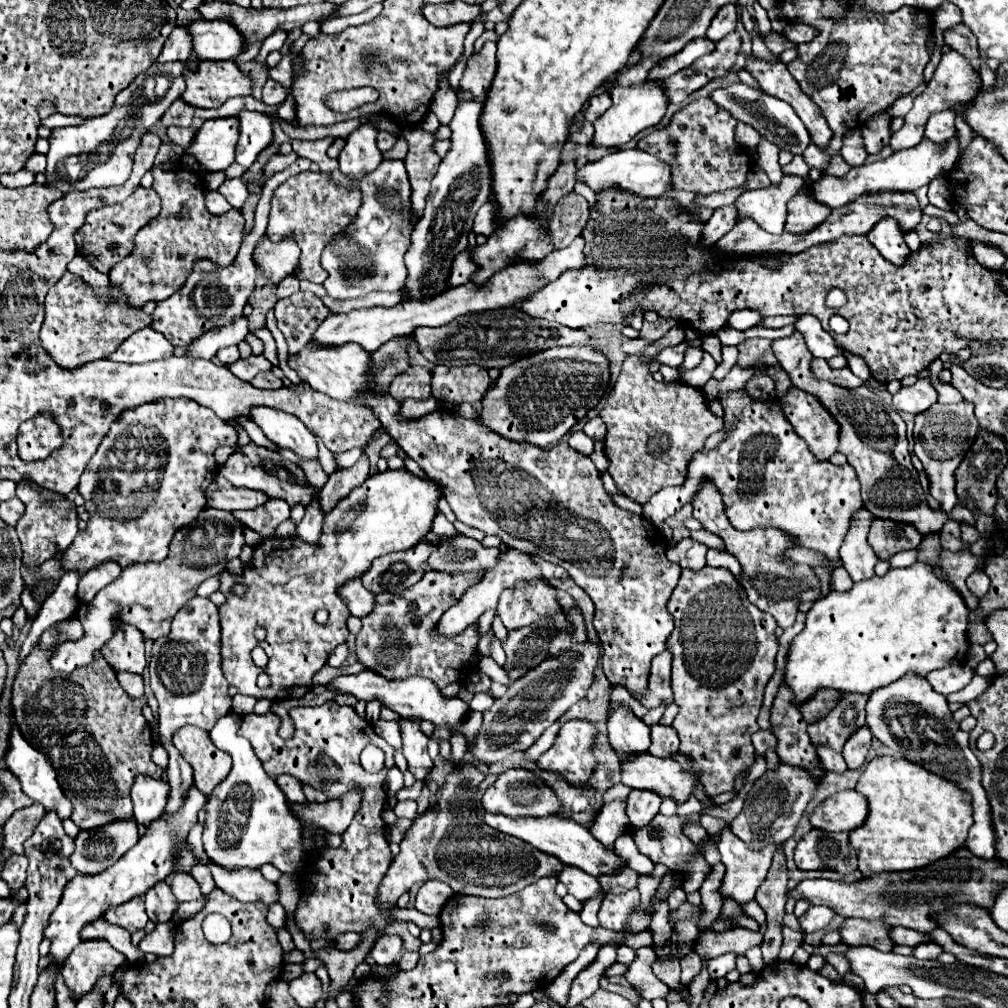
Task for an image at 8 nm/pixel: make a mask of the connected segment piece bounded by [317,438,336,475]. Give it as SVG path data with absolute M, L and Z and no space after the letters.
M317 438L317 442L319 446L318 460L321 463L324 473L326 475L330 475L336 469L336 462L334 460L333 453L325 447L321 438Z

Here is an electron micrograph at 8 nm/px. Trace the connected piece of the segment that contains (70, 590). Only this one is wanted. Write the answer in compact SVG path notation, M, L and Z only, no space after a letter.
M67 572L61 580L57 590L45 600L45 604L41 606L33 628L29 632L29 636L23 642L18 661L19 666L23 664L23 658L29 655L33 646L36 644L41 632L45 632L45 628L51 628L55 622L69 618L75 612L75 598L77 598L77 582L79 582L79 574L77 572Z

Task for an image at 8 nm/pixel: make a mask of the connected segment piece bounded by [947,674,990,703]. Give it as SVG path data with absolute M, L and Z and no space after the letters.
M975 674L973 680L971 680L971 684L969 684L967 688L963 688L963 690L959 690L959 692L948 695L947 701L949 703L969 702L969 700L980 696L989 687L989 684L989 679Z

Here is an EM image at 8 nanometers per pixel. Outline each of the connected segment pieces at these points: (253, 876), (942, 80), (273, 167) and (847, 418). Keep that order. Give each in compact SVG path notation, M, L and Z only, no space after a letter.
M207 862L217 882L217 888L241 902L263 902L271 906L279 902L279 888L261 876L259 870L225 870L213 862Z
M951 50L947 54L941 56L937 68L935 68L935 74L931 78L931 82L927 84L927 88L923 90L923 94L919 94L913 102L913 108L911 112L905 116L905 124L899 132L895 132L891 136L891 148L893 150L905 150L905 148L913 148L917 146L921 140L923 140L923 132L925 132L925 124L929 120L929 116L937 110L945 110L945 108L955 108L957 104L961 102L969 102L973 100L979 92L981 92L981 76L979 72L969 64L967 58L963 58L959 52Z
M291 152L289 156L283 156L283 154L275 154L269 162L267 162L267 168L265 168L265 178L269 178L269 176L273 176L275 172L279 172L279 170L285 170L291 162L295 162L295 154Z
M795 332L789 338L773 340L773 352L781 364L781 368L789 374L795 388L805 390L819 398L823 408L837 420L841 426L839 432L839 448L837 452L847 456L847 462L855 468L857 480L861 482L861 496L865 502L865 508L875 518L887 518L897 522L907 522L917 528L923 536L939 532L947 516L943 512L937 512L929 508L919 474L911 462L909 456L909 442L905 436L905 422L899 416L899 412L893 408L889 400L883 398L883 394L877 394L869 386L859 386L855 390L847 390L836 386L829 381L817 380L811 372L811 352L805 346L805 340L799 332Z

